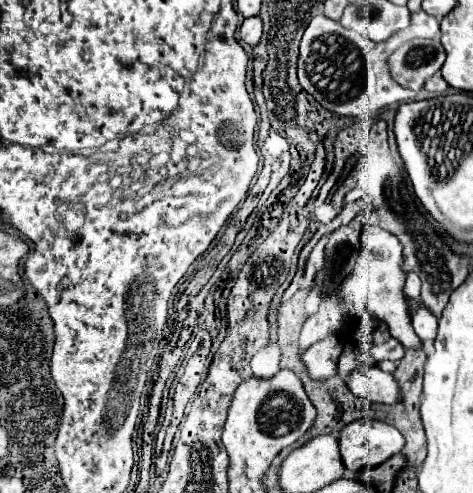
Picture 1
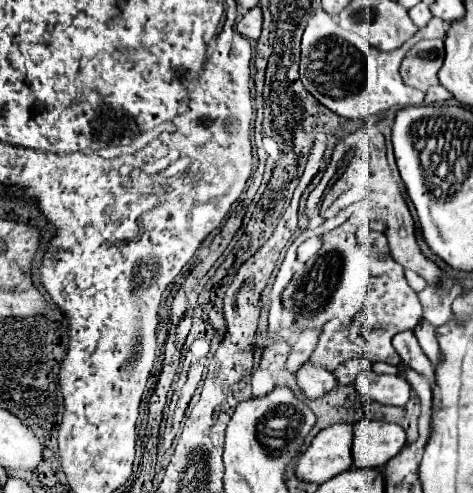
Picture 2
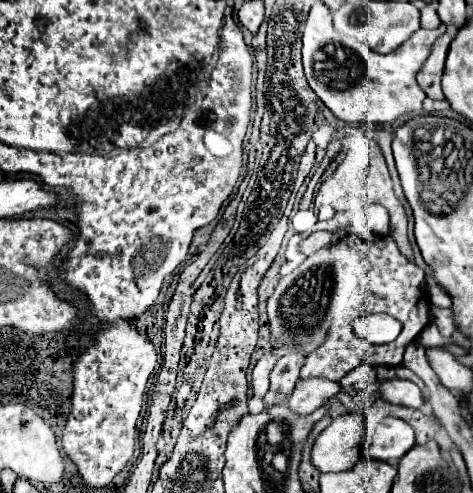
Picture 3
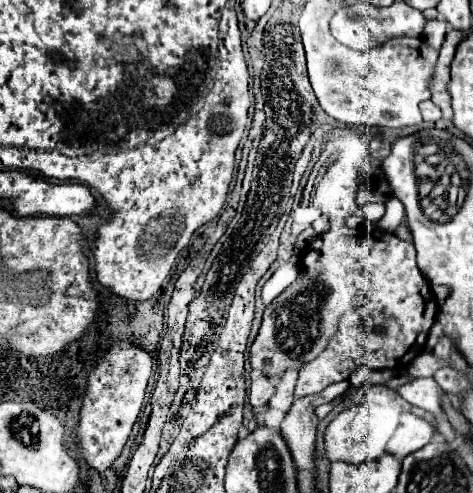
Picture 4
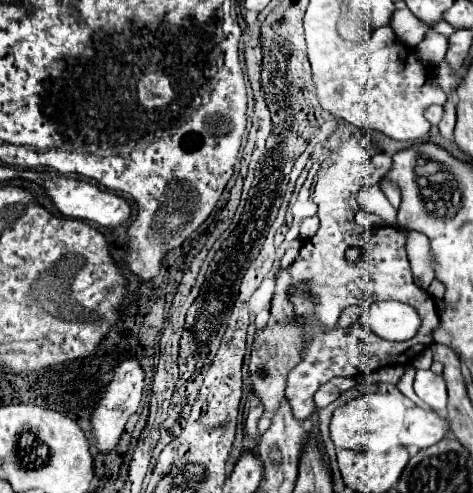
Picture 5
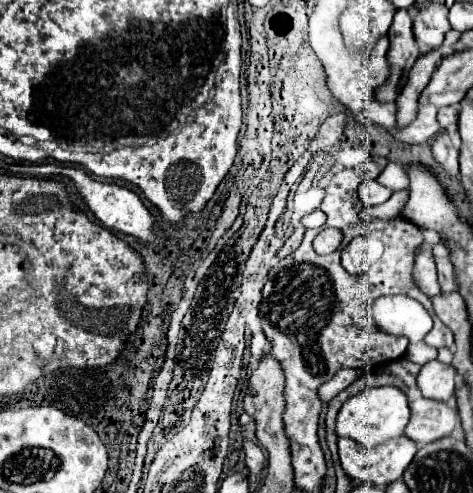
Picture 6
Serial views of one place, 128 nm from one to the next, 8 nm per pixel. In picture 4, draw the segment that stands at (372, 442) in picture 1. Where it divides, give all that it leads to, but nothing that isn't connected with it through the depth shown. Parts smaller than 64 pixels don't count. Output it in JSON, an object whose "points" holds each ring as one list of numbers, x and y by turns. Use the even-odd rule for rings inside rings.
{"points":[[412,412,402,414,400,426,396,430,396,440,388,442,388,452,396,454,400,460,408,454,424,448,436,434,436,428,424,420,422,416,416,416]]}

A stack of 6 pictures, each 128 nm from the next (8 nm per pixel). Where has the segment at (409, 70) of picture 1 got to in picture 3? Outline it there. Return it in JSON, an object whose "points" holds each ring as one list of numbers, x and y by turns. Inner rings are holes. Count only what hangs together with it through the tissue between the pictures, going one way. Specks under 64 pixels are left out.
{"points":[[446,32,442,34,434,48,432,48,432,54,430,58,426,60,424,68,418,72,416,80,420,84,420,88,426,92,428,98,432,100,444,100,444,94,442,94,442,88,440,88,440,80,442,80,442,74,444,74,444,62,446,62,446,54,448,54,448,48,450,48,450,42,452,42,452,32]]}

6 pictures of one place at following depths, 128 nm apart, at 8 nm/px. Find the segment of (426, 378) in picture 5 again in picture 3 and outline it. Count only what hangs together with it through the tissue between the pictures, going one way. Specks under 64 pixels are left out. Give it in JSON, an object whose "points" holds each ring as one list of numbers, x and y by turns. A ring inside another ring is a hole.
{"points":[[386,380,380,388,378,388,380,396,392,404,400,404,400,406,408,406,408,408,422,408,426,404,426,396,424,392,410,380]]}

